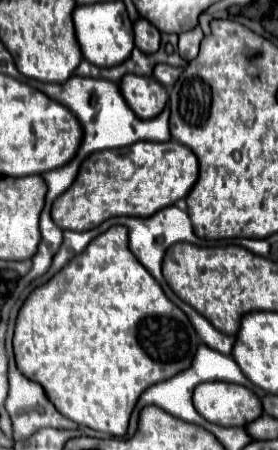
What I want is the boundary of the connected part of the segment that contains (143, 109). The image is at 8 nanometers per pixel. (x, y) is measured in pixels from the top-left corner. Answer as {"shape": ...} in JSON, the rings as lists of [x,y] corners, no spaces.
{"shape":[[[126,74],[120,82],[120,92],[126,104],[138,118],[154,118],[162,112],[168,102],[166,88],[152,76]]]}

